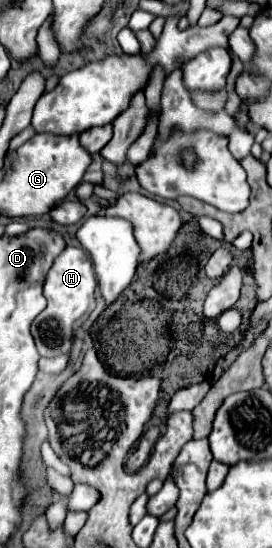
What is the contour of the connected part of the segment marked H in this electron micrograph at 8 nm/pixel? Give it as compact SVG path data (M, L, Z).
M66 247L54 259L42 285L48 305L32 323L32 337L42 357L56 357L70 351L74 339L74 323L80 319L88 319L88 315L96 307L94 289L96 289L96 277L86 251L78 247Z

